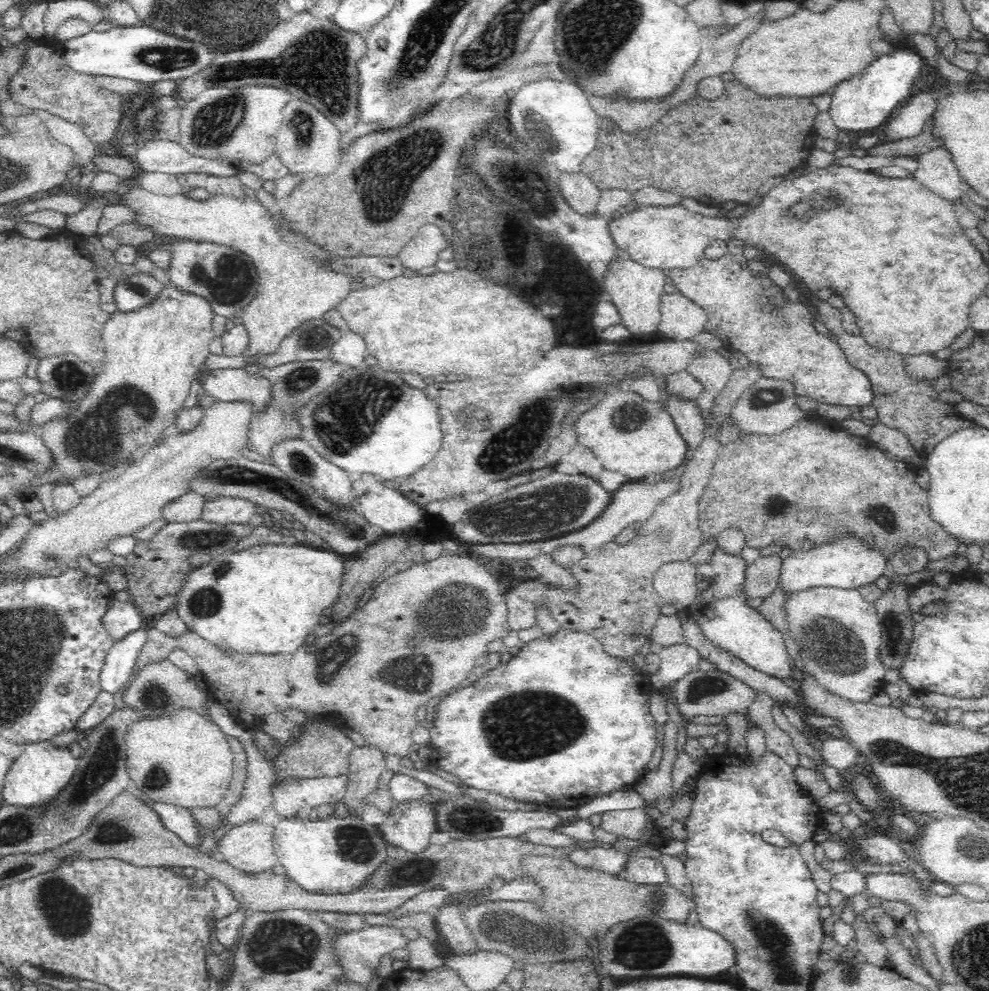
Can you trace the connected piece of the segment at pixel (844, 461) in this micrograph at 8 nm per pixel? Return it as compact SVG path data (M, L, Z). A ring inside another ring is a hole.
M806 415L799 418L792 426L786 427L781 433L775 435L754 435L748 434L742 436L737 441L730 442L719 452L718 460L714 464L708 484L704 489L704 494L700 498L700 531L702 531L702 540L706 542L710 537L716 537L720 531L730 526L738 525L744 535L746 535L746 546L760 550L772 542L780 542L782 546L789 546L790 550L809 549L812 545L817 545L830 537L835 537L838 532L838 526L844 528L848 526L850 530L858 530L858 535L873 542L876 547L882 547L882 551L886 553L886 557L895 551L900 545L910 542L910 545L918 545L924 547L928 551L928 560L937 561L946 556L952 555L956 548L960 545L960 539L952 535L950 531L946 531L938 521L932 519L930 515L930 501L928 501L928 490L924 490L918 482L916 482L918 471L910 464L905 464L898 458L891 458L882 454L882 450L876 445L868 443L866 439L848 434L846 430L836 421L832 421L825 417L817 415Z

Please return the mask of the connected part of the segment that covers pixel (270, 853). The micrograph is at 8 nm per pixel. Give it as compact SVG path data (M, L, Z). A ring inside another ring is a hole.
M250 819L230 828L218 840L217 850L238 870L247 873L268 871L279 864L272 833L272 827L258 819Z

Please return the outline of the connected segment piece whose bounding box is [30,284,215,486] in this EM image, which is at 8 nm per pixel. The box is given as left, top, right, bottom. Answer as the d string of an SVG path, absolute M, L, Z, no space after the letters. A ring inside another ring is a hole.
M174 284L163 286L158 294L137 309L117 309L104 322L101 341L105 346L105 362L101 372L92 382L84 400L81 400L68 418L48 422L39 429L46 446L52 449L57 466L54 474L42 474L32 480L30 486L48 482L72 482L84 474L102 474L118 466L128 455L141 453L144 449L162 442L162 432L174 426L178 412L184 408L184 400L190 386L199 374L200 365L210 353L208 346L214 340L212 303L194 291L186 291Z

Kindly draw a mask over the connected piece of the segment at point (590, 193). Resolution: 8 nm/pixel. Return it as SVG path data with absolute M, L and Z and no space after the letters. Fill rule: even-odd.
M582 171L560 172L560 188L564 198L575 212L585 216L597 213L600 189Z

